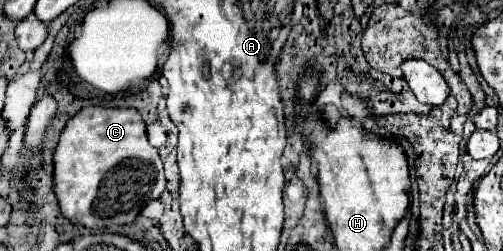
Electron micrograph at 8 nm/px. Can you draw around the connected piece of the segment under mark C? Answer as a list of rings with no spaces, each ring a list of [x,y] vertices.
[[[121,107],[81,109],[67,121],[59,137],[53,183],[61,213],[69,221],[89,229],[133,223],[139,211],[151,199],[159,199],[165,189],[163,163],[157,149],[147,139],[141,113]]]

